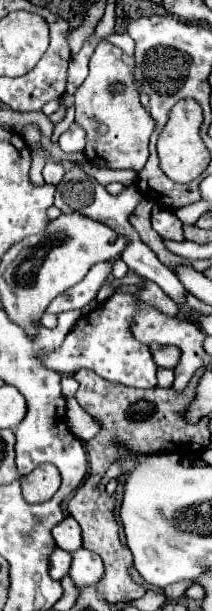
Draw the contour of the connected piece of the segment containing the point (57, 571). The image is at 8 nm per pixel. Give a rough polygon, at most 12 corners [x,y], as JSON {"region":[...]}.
{"region":[[57,548],[51,554],[49,574],[61,580],[69,574],[71,554]]}

